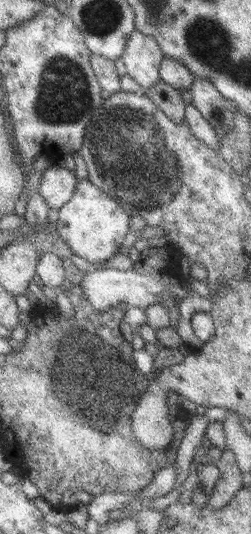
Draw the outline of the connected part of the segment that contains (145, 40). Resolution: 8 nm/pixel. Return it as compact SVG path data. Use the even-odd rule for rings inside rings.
M135 30L129 38L122 55L126 75L131 77L143 90L157 85L160 80L159 65L164 59L157 39Z

